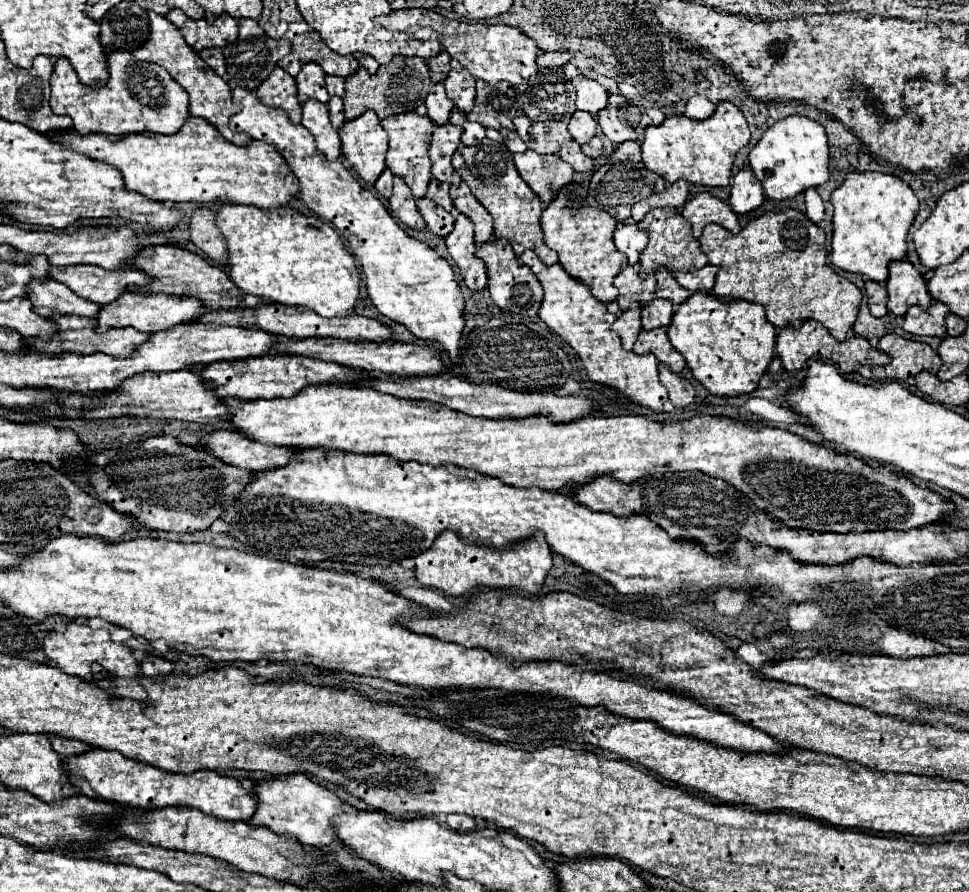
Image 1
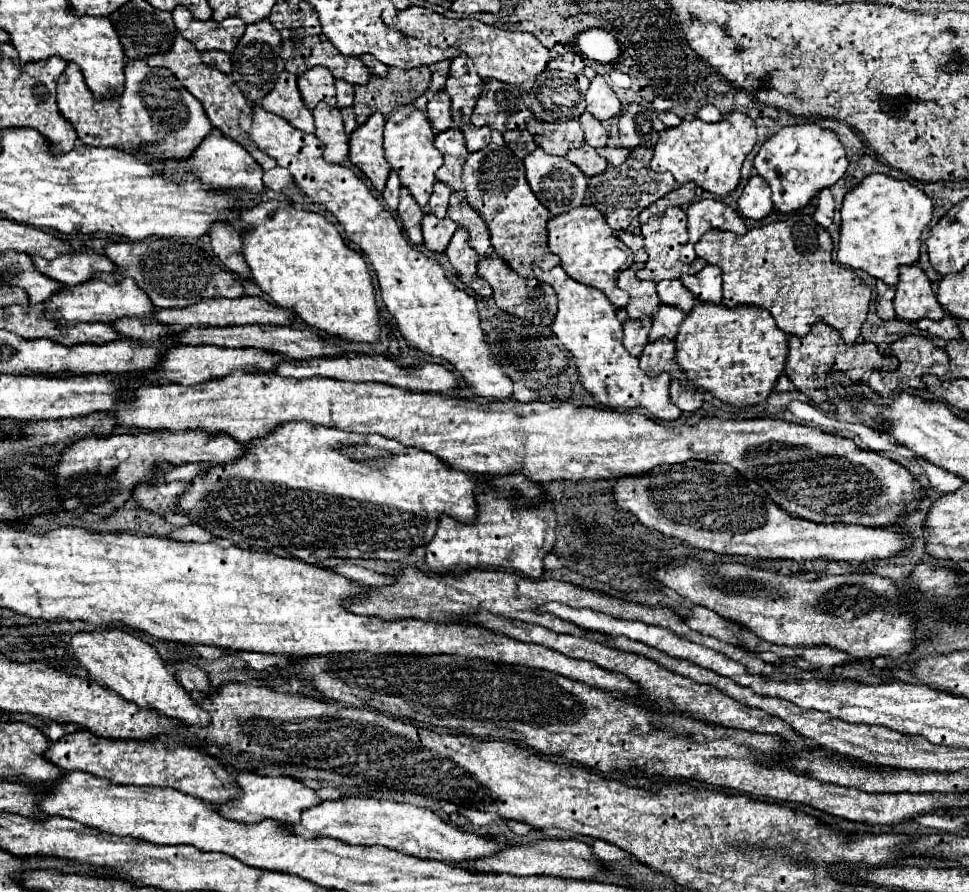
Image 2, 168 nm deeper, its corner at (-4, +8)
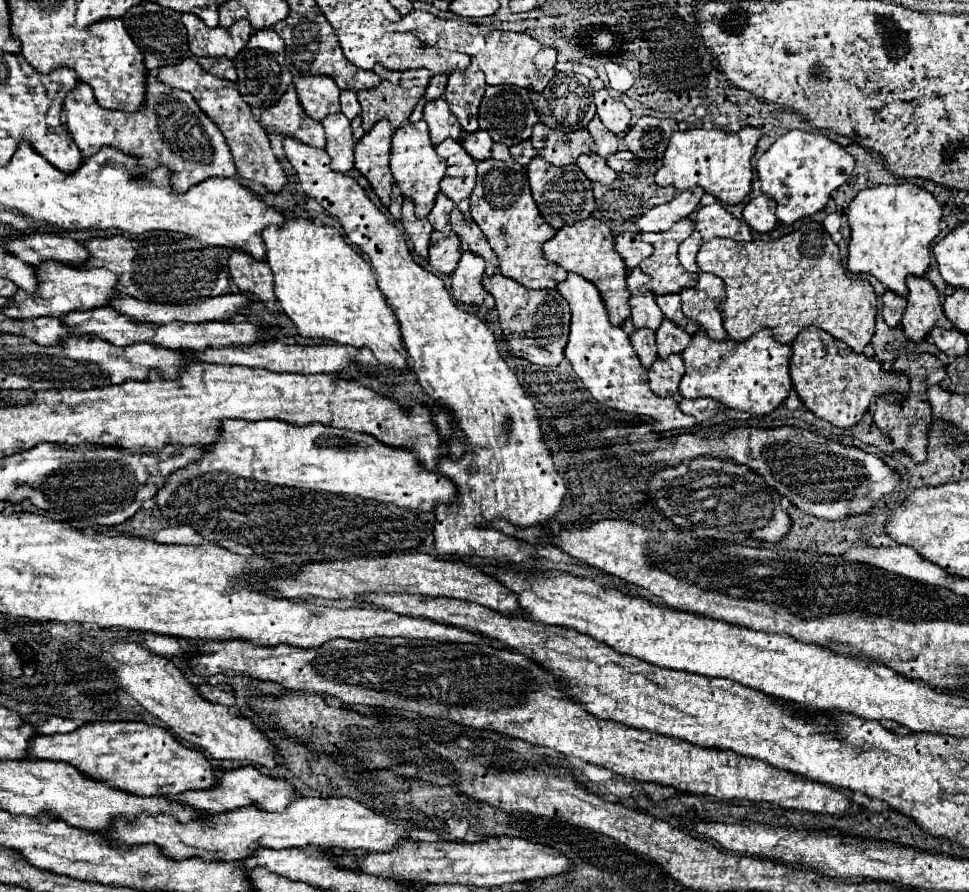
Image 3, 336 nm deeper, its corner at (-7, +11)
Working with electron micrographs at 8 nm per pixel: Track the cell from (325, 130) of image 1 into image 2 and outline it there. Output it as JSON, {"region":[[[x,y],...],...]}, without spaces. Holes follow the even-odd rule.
{"region":[[[320,102],[320,106],[316,106],[312,114],[316,122],[316,136],[326,146],[326,152],[324,152],[326,162],[342,164],[348,156],[348,136],[344,132],[340,110]]]}

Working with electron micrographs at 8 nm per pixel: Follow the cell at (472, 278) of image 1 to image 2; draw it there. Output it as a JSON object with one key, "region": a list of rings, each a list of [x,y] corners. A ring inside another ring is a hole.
{"region":[[[456,230],[456,234],[452,236],[448,248],[446,248],[446,256],[456,272],[456,276],[468,286],[472,288],[478,296],[490,298],[492,290],[488,286],[488,282],[482,282],[482,278],[476,274],[476,266],[480,256],[468,246],[468,234],[464,234],[464,230]]]}

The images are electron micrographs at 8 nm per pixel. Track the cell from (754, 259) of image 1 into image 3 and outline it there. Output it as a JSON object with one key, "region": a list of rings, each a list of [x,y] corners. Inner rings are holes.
{"region":[[[805,219],[801,227],[773,241],[731,241],[731,239],[711,239],[703,243],[697,255],[697,265],[701,271],[713,273],[725,281],[727,301],[723,305],[723,323],[731,339],[747,339],[753,333],[771,327],[775,339],[781,343],[791,343],[807,325],[815,325],[835,339],[845,341],[853,351],[863,353],[865,345],[875,333],[875,313],[877,297],[867,279],[849,277],[839,255],[839,247],[831,241],[825,227],[817,221]]]}

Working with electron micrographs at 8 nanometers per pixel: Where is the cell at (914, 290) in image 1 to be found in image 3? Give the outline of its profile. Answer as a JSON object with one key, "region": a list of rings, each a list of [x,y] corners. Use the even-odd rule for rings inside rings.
{"region":[[[911,275],[907,277],[907,309],[901,319],[905,335],[913,341],[921,341],[929,335],[933,327],[953,329],[951,321],[945,317],[935,285],[927,277]]]}

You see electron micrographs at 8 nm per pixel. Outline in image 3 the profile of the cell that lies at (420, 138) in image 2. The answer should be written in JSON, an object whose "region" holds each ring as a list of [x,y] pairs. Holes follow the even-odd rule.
{"region":[[[421,119],[417,123],[407,123],[393,133],[391,139],[391,171],[395,183],[401,187],[401,193],[415,203],[417,217],[427,217],[433,209],[435,195],[439,193],[439,181],[445,175],[445,163],[439,159],[435,145],[431,143],[427,123]]]}

